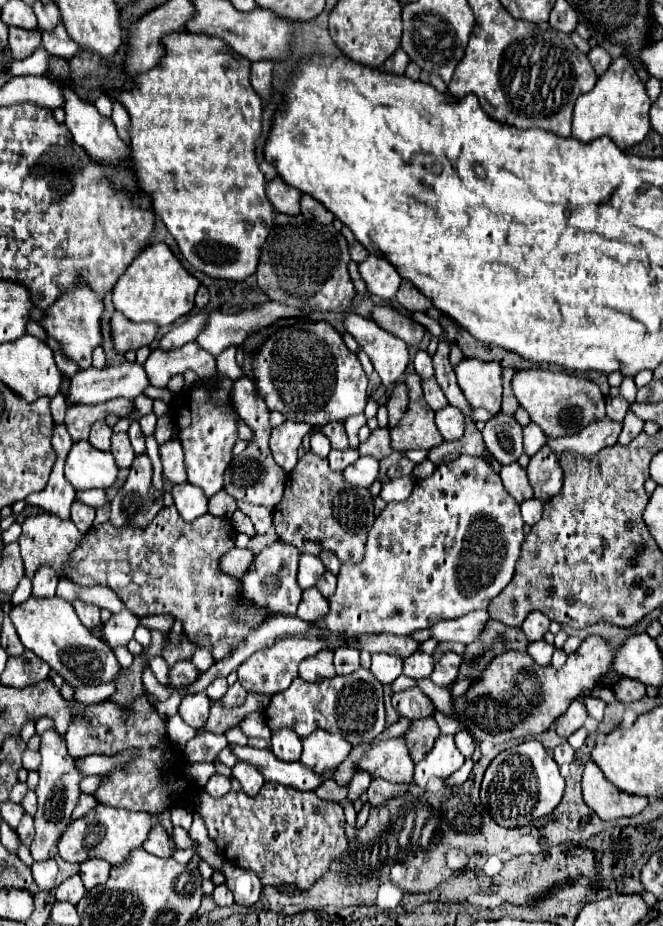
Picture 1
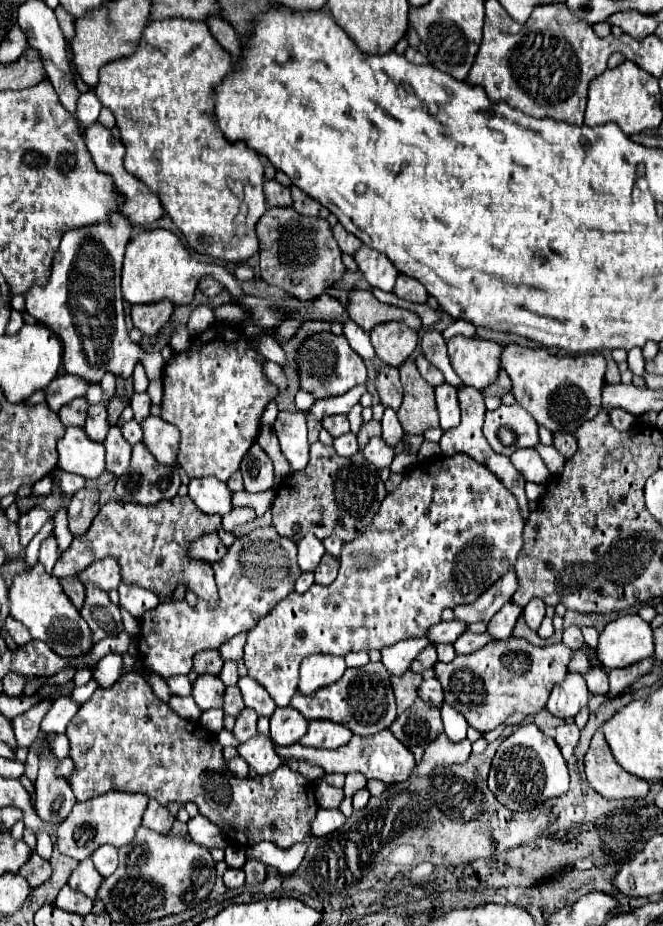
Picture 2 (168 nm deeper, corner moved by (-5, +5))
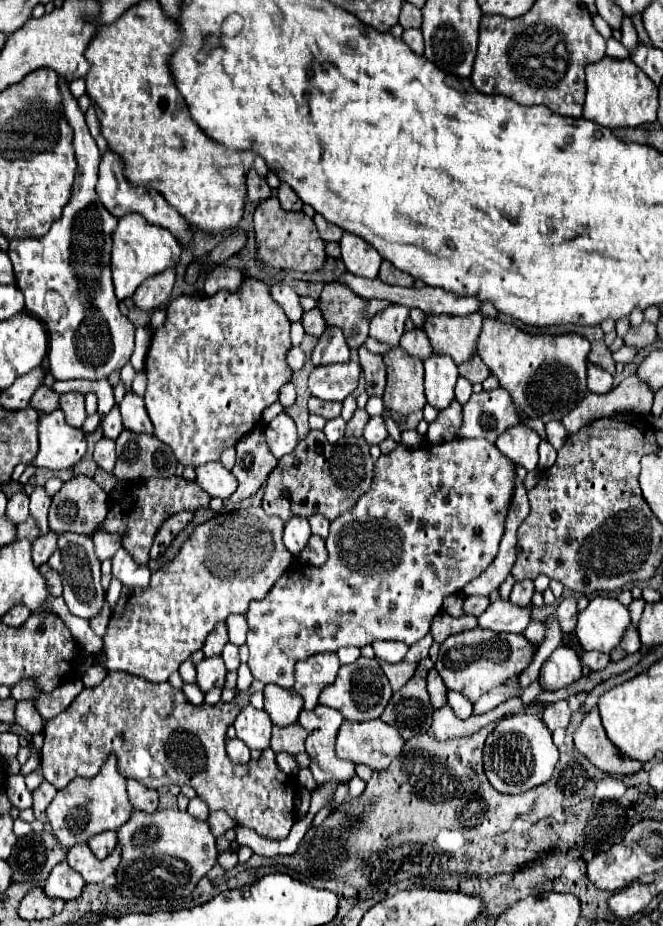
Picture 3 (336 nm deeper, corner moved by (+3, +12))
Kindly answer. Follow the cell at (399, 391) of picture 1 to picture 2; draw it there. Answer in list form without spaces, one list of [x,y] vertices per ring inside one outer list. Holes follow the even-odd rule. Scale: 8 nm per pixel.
[[[383,365],[377,373],[377,391],[379,391],[381,403],[385,407],[391,407],[397,411],[403,401],[403,387],[399,381],[399,369]]]

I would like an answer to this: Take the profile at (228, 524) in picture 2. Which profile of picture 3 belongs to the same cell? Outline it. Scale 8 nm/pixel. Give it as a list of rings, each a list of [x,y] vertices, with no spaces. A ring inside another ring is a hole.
[[[253,428],[245,438],[237,442],[237,462],[233,466],[233,474],[239,480],[239,488],[231,498],[223,501],[224,504],[240,503],[251,498],[275,466],[277,458],[269,452],[265,444],[263,428]]]

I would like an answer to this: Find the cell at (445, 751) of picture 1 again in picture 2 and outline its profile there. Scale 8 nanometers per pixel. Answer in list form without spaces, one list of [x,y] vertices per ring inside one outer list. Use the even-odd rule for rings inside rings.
[[[447,703],[441,709],[441,717],[443,717],[445,735],[449,737],[449,741],[463,741],[467,729],[469,729],[469,725],[465,723],[465,717]]]

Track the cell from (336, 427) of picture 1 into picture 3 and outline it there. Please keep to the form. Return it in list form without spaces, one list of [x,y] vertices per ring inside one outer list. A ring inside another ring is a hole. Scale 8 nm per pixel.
[[[311,396],[311,398],[309,398],[309,410],[311,410],[313,414],[321,414],[321,416],[325,416],[327,420],[331,420],[331,418],[337,418],[337,416],[341,414],[341,402],[329,404],[329,402],[325,402],[325,400],[317,400],[315,396]]]

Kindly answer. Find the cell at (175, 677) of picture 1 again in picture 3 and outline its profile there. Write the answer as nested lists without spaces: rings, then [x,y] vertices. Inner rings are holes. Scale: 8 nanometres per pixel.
[[[225,620],[221,624],[217,624],[217,628],[207,636],[207,642],[203,646],[203,652],[205,656],[219,656],[223,646],[229,642],[229,636],[227,636],[227,628],[225,628]]]

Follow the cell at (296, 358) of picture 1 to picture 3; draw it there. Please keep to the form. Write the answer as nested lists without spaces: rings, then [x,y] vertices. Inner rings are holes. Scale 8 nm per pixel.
[[[331,326],[325,328],[325,332],[321,334],[313,350],[311,360],[315,366],[337,364],[337,362],[349,360],[349,346],[345,342],[345,334],[341,332],[341,328],[331,328]]]

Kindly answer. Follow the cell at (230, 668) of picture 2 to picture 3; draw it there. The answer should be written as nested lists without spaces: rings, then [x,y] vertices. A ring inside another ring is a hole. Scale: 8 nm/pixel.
[[[227,642],[227,646],[223,648],[221,658],[225,660],[227,670],[237,670],[239,664],[241,664],[241,662],[239,662],[239,648],[237,648],[235,644],[231,644],[231,642]]]

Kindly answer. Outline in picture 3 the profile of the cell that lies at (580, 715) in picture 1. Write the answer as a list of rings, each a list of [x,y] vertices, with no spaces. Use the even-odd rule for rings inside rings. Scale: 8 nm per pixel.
[[[559,646],[541,666],[539,682],[543,690],[559,690],[581,678],[581,660],[575,650]]]

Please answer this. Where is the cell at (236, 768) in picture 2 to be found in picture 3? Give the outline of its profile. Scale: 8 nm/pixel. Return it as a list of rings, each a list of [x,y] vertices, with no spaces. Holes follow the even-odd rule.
[[[233,738],[227,742],[227,754],[235,764],[247,764],[251,760],[251,750],[247,748],[245,742]]]

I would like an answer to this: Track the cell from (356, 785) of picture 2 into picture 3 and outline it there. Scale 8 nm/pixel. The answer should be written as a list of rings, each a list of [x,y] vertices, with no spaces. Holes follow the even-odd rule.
[[[325,784],[317,792],[313,792],[313,798],[311,798],[311,814],[317,814],[327,804],[331,792],[333,792],[333,786],[331,784]]]

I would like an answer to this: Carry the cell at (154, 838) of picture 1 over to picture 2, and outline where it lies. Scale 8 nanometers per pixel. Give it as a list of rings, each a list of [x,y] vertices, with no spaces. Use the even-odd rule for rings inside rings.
[[[151,799],[145,809],[145,815],[143,815],[143,825],[161,835],[169,835],[173,823],[175,823],[175,817],[171,817],[167,807],[161,807],[155,799]]]

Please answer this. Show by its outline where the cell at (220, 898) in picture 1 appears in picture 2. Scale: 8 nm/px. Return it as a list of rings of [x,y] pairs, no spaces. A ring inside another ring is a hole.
[[[227,869],[223,875],[223,883],[227,889],[239,889],[245,885],[245,875],[243,869]]]

